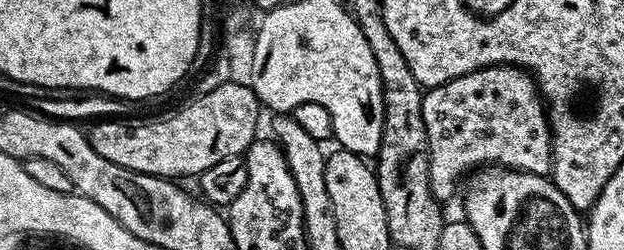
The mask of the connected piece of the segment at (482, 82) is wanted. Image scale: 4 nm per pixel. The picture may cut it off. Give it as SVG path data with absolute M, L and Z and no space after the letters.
M496 64L428 89L423 98L423 122L429 139L431 190L438 202L452 198L453 180L486 166L550 175L553 134L549 131L547 105L537 81L526 69Z

